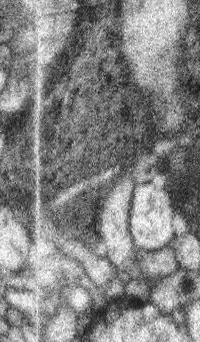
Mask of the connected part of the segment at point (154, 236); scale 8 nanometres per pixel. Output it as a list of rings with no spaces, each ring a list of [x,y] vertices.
[[[152,181],[139,183],[131,212],[131,229],[136,244],[147,251],[172,246],[177,237],[174,215],[178,211],[170,190],[156,188]]]

